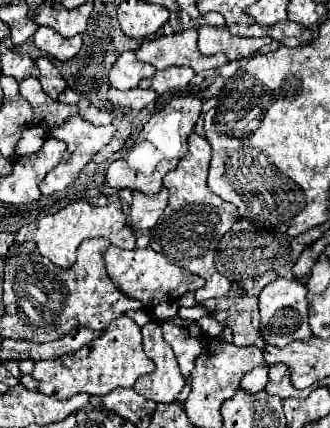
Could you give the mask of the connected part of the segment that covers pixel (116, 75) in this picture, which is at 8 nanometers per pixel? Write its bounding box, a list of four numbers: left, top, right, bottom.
[108,50,156,90]

